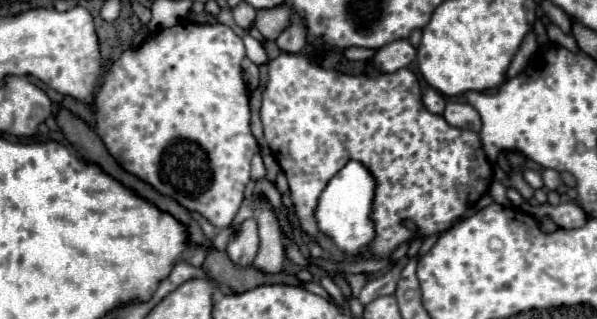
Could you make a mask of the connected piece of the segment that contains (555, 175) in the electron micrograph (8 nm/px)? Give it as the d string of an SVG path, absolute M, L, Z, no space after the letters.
M542 169L542 181L544 181L546 189L556 189L562 183L560 173L554 169Z

